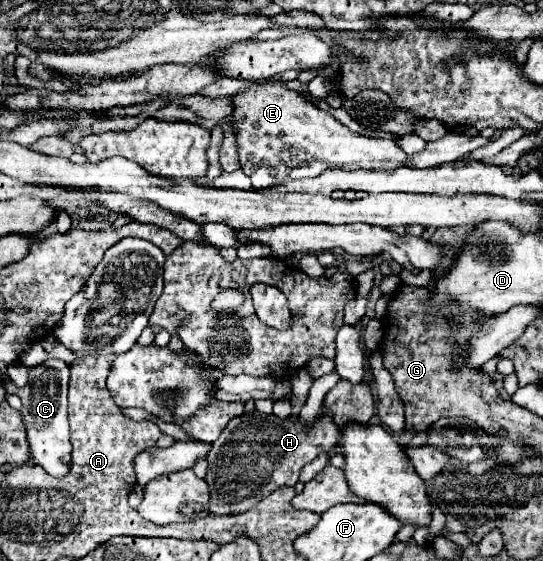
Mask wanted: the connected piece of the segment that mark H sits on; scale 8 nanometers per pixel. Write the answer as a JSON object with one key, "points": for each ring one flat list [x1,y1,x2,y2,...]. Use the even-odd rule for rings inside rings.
{"points":[[323,407,313,423,303,423,301,417,275,417,275,415,257,415,257,411,243,413,233,417,219,439,211,445,207,455,207,483,211,491,209,511,213,515,237,515,251,509,259,499,267,497,271,491,283,485,295,485,299,481,299,471,305,463,313,461,321,453,331,453,339,445,339,425,333,421,333,415]]}

